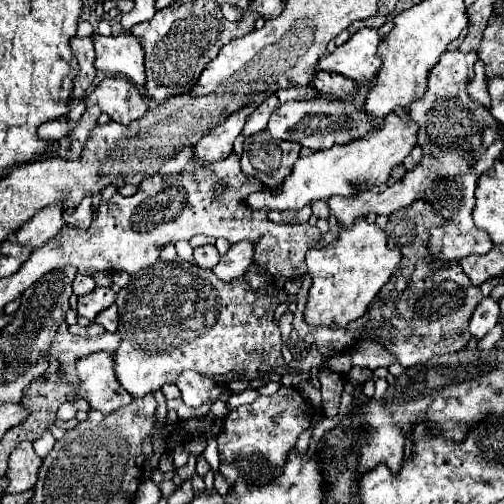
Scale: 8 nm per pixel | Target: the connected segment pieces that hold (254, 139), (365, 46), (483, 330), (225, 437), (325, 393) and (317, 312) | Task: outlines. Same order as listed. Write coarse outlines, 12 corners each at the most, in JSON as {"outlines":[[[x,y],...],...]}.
{"outlines":[[[268,129],[244,141],[242,173],[268,189],[292,171],[300,145],[280,141]],[[362,27],[344,45],[318,61],[368,85],[382,59],[378,29]],[[486,297],[478,303],[470,319],[474,339],[498,323],[498,301]],[[300,391],[240,405],[216,439],[220,473],[268,485],[312,409]],[[320,371],[322,407],[328,417],[338,415],[344,377]],[[366,219],[306,253],[310,327],[360,319],[400,267]]]}

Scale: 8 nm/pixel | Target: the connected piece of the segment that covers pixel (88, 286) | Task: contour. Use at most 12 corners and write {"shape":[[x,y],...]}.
{"shape":[[76,275],[74,295],[90,293],[96,283],[90,275]]}

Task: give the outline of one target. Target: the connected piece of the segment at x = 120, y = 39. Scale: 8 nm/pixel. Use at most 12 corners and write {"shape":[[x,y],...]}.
{"shape":[[132,33],[92,35],[94,67],[144,85],[144,51]]}

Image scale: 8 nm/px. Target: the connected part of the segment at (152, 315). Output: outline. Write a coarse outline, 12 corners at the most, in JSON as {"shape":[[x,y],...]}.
{"shape":[[156,261],[116,295],[118,383],[282,361],[284,291]]}

